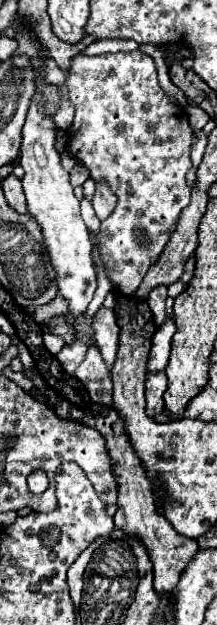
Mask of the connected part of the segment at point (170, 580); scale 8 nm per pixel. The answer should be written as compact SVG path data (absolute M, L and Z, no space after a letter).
M58 399L56 413L60 413L60 417L64 419L76 419L84 425L90 425L94 429L98 429L108 445L108 453L112 457L112 465L114 465L114 475L118 479L120 485L120 495L118 495L118 511L114 515L116 527L126 531L126 533L134 533L138 535L152 559L154 565L154 587L160 595L172 595L176 583L180 581L180 571L184 571L184 567L188 565L188 559L192 559L192 555L196 555L198 543L194 539L184 539L184 535L178 535L170 523L164 519L164 515L156 509L156 501L154 501L154 487L152 481L146 475L146 469L140 461L140 457L136 455L126 429L124 429L124 421L122 417L114 411L112 405L90 405L88 409L80 411L78 407L72 407L72 403L68 403L66 399Z

